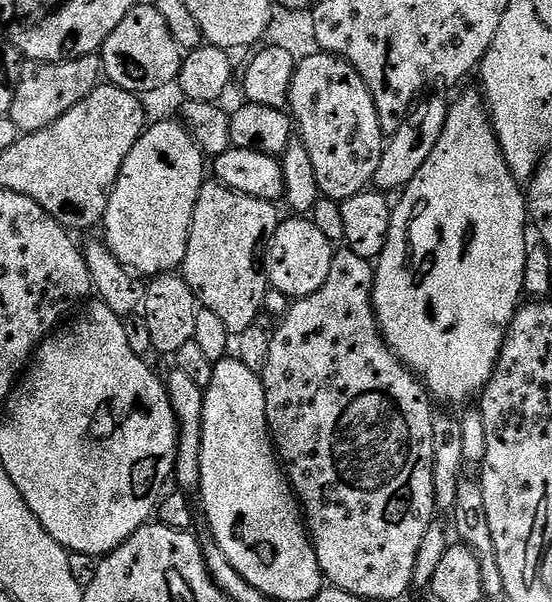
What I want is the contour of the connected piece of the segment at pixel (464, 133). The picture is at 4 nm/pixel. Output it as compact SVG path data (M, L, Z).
M482 92L463 93L456 101L450 102L445 119L445 131L441 131L441 139L437 139L437 147L433 147L433 155L425 159L425 167L413 175L413 179L402 190L403 197L394 202L391 210L391 226L389 239L385 243L385 251L377 259L375 265L375 286L373 287L373 303L375 304L375 318L383 339L387 346L397 354L400 361L420 378L427 386L428 393L436 402L448 401L451 405L470 402L470 397L478 398L483 388L499 362L501 347L505 343L507 333L511 330L511 321L521 307L519 296L524 296L526 255L529 250L527 243L527 229L529 233L529 218L527 215L527 198L521 188L521 182L515 178L505 155L499 146L495 128L491 126L491 115L483 100Z

